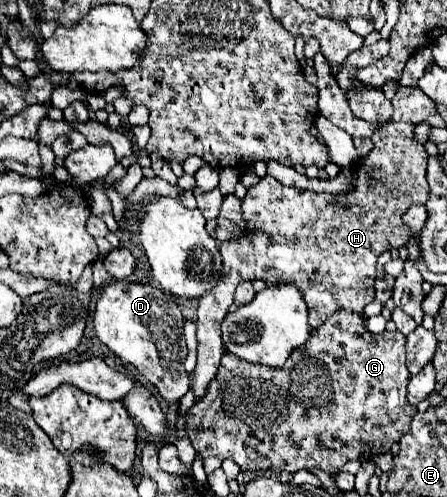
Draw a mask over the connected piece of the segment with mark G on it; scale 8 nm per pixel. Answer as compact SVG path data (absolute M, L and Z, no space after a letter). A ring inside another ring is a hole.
M337 310L337 314L329 316L325 320L325 324L321 328L317 328L309 342L301 348L295 350L283 368L269 368L269 366L257 366L251 362L245 362L241 358L237 358L235 354L231 354L229 350L225 350L217 376L215 380L209 384L205 398L201 398L199 402L195 402L187 412L185 412L185 432L193 444L193 448L201 454L201 456L217 456L221 460L229 458L233 462L237 462L241 466L241 470L285 470L285 472L295 472L295 470L313 470L319 468L327 474L337 474L337 470L343 468L343 464L347 464L349 460L355 458L375 458L379 452L389 452L391 446L395 442L401 440L401 436L409 430L409 422L413 418L413 406L407 400L407 380L409 380L409 370L406 366L406 349L405 336L401 332L381 332L381 334L371 334L363 328L361 318L357 318L357 314L349 314L349 310Z

